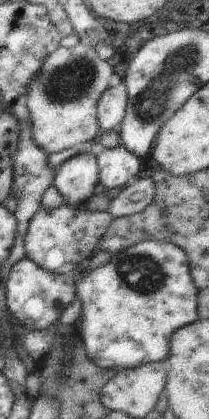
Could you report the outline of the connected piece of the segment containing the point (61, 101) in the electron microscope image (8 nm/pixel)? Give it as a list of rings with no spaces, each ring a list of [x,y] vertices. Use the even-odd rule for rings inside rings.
[[[85,41],[72,48],[58,47],[46,58],[41,73],[30,83],[27,108],[32,121],[33,139],[46,154],[54,154],[74,144],[94,141],[102,133],[97,117],[99,98],[108,88],[114,70],[98,57]]]

